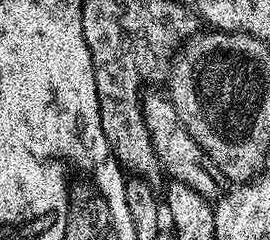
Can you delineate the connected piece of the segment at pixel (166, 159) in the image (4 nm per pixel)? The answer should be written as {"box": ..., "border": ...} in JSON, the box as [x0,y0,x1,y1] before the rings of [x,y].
{"box":[141,93,229,201],"border":[[[157,93],[144,94],[141,99],[143,109],[143,120],[145,121],[147,132],[151,138],[153,149],[159,158],[160,168],[164,172],[171,174],[170,178],[181,185],[189,185],[196,193],[201,193],[201,197],[215,201],[219,196],[228,190],[229,180],[213,165],[209,153],[189,137],[189,129],[181,125],[181,117],[177,117],[177,109],[172,105],[170,98]]]}

